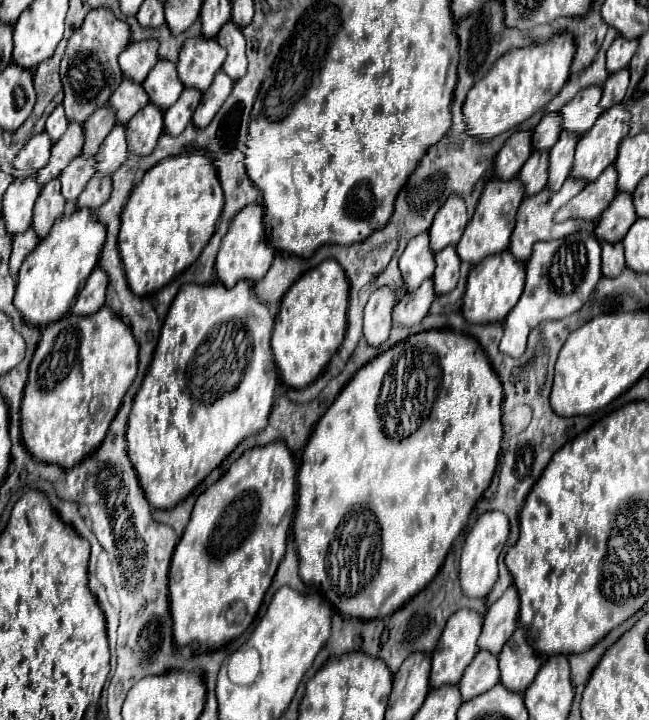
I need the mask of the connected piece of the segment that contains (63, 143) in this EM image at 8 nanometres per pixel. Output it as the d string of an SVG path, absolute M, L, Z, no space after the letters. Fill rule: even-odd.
M70 122L66 134L62 136L62 140L58 140L52 146L52 156L50 162L38 170L36 174L36 182L40 186L44 186L46 182L54 180L60 176L60 172L68 166L68 162L72 158L76 158L82 152L82 144L84 144L84 128L78 122Z

